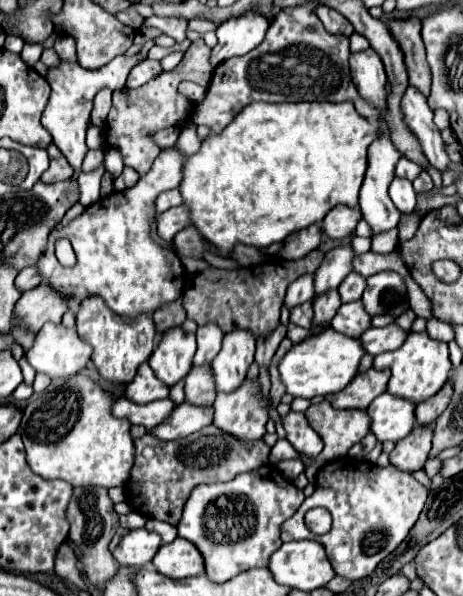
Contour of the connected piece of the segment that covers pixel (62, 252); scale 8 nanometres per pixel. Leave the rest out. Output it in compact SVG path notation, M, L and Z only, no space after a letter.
M58 240L56 242L55 252L61 265L71 267L76 264L76 256L68 240Z

